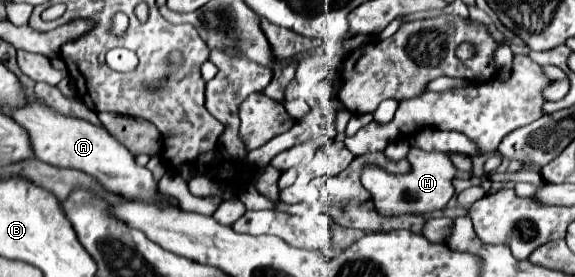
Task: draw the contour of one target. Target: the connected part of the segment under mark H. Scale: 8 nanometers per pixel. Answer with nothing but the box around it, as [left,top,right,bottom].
[361,148,471,216]

